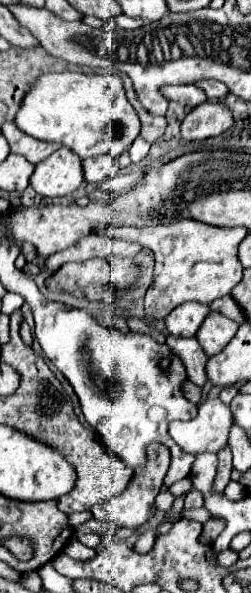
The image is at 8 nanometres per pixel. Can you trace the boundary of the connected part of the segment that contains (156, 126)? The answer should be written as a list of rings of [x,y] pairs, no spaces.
[[[135,95],[135,111],[137,111],[139,119],[141,119],[141,137],[145,141],[149,141],[149,143],[157,141],[163,135],[165,127],[167,127],[165,117],[157,117],[157,115],[151,115],[149,111],[145,111],[143,105],[137,101],[137,95]]]

